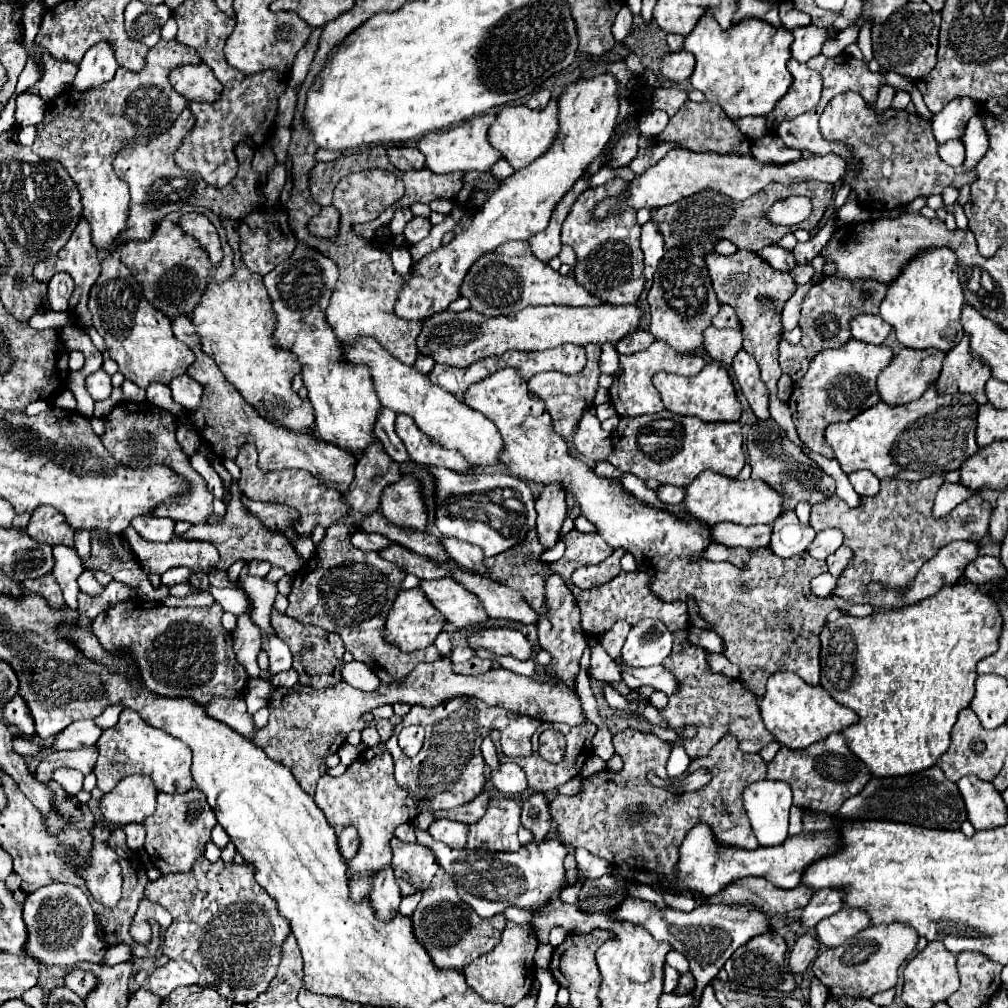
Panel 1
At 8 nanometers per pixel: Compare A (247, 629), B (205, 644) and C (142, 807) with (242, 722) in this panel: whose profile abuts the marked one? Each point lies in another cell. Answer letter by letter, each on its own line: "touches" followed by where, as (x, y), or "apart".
A: apart
B: touches (221, 695)
C: apart

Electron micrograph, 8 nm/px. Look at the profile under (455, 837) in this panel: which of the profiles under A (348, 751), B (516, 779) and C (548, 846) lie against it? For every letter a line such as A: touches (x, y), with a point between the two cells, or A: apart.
A: apart
B: apart
C: touches (443, 842)

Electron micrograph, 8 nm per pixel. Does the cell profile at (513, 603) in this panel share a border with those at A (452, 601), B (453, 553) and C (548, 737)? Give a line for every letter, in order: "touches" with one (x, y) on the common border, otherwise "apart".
A: touches (473, 593)
B: touches (480, 574)
C: apart

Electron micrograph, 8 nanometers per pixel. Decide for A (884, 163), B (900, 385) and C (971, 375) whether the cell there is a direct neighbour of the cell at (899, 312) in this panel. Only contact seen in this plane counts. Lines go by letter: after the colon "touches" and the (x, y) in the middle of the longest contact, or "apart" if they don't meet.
A: apart
B: touches (924, 349)
C: touches (957, 344)

